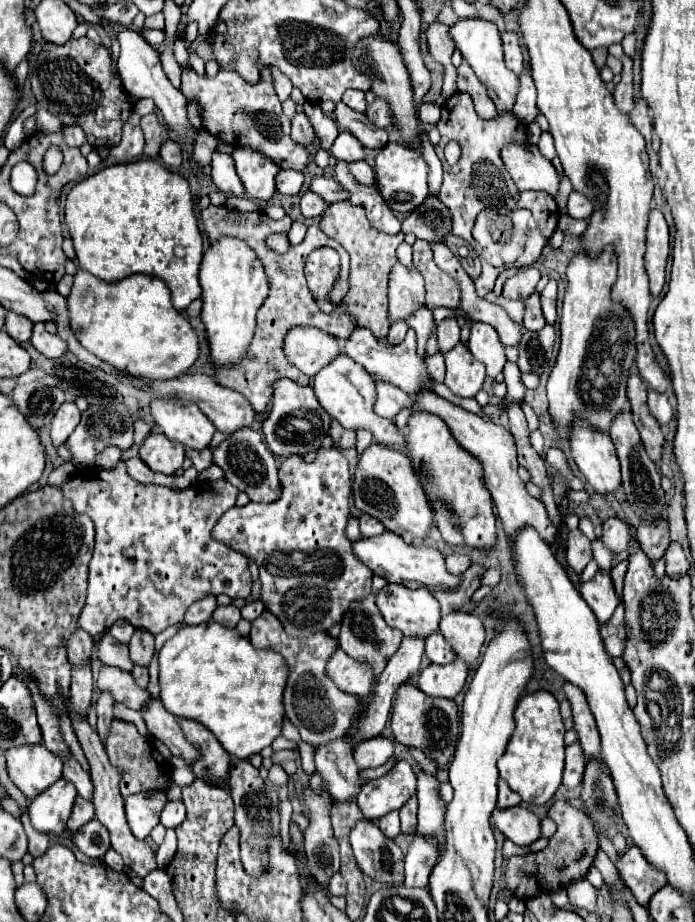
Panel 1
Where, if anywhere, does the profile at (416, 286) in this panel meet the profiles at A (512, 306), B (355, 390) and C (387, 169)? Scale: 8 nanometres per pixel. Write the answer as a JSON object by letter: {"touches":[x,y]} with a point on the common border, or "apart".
{"A":"apart","B":"apart","C":"apart"}

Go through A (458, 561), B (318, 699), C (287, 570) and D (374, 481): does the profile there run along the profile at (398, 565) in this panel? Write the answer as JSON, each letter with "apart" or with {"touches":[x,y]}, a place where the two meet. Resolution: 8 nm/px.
{"A":{"touches":[446,567]},"B":"apart","C":{"touches":[358,559]},"D":{"touches":[402,537]}}

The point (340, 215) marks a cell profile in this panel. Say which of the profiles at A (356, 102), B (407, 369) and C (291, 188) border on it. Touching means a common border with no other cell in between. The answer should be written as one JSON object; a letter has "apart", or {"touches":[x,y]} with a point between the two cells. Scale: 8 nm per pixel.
{"A":"apart","B":{"touches":[370,330]},"C":"apart"}

